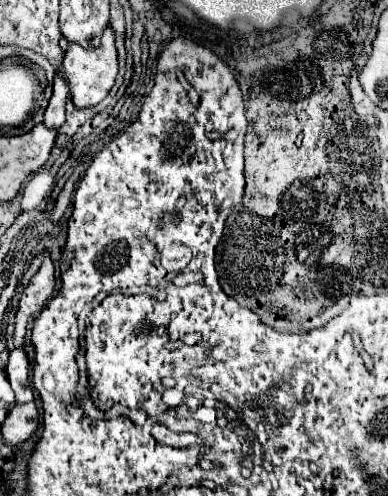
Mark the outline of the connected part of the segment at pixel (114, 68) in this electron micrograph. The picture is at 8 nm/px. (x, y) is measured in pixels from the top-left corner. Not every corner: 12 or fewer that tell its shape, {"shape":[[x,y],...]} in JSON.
{"shape":[[107,25],[99,47],[69,43],[63,77],[81,109],[115,85],[115,31]]}

